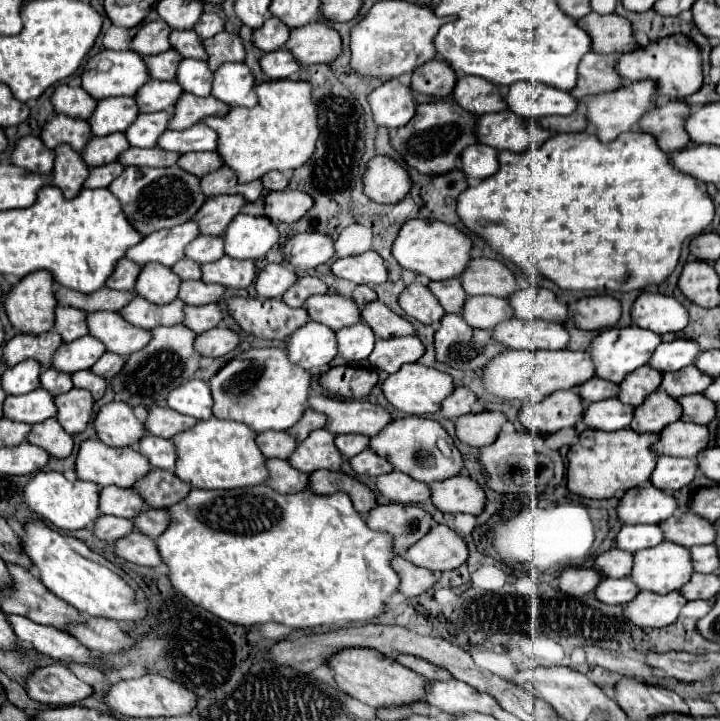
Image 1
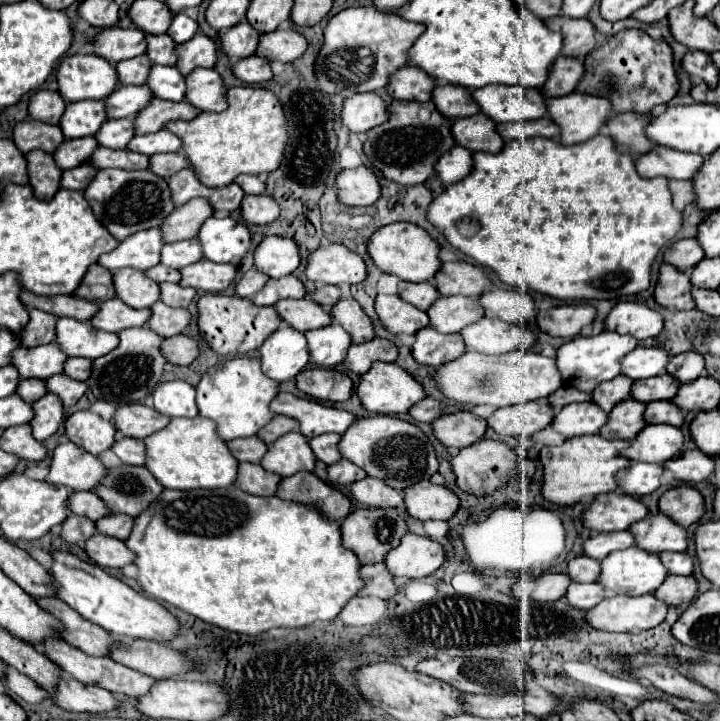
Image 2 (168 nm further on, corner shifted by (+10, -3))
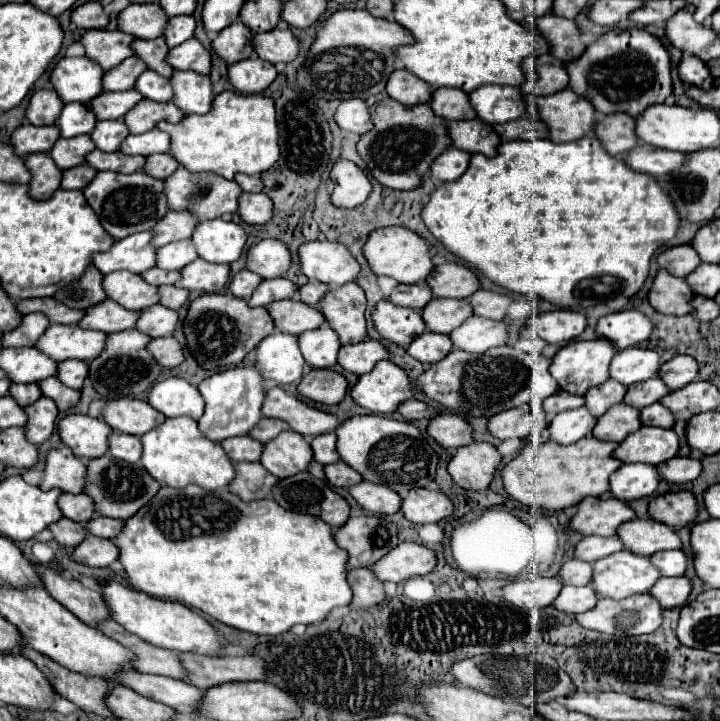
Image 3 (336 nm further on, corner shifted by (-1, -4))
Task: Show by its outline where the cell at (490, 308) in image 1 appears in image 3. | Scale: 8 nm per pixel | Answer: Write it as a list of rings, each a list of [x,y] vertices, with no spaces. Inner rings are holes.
[[[432,299],[424,309],[422,317],[426,329],[434,333],[452,333],[466,319],[474,315],[474,309],[468,299]]]

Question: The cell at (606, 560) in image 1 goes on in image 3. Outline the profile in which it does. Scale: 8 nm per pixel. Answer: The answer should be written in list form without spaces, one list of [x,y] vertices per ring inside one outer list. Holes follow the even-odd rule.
[[[580,559],[566,561],[560,571],[560,579],[564,581],[564,585],[590,585],[592,577],[594,577],[592,563]]]

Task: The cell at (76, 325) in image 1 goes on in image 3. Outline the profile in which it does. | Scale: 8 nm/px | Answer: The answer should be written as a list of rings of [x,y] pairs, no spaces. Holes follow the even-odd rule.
[[[30,313],[22,317],[20,327],[10,333],[4,333],[4,347],[34,347],[40,335],[50,327],[50,321],[44,313]]]

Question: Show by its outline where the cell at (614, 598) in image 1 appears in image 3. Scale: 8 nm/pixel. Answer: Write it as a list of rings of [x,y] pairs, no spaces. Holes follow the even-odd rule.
[[[586,585],[586,587],[564,587],[560,591],[560,597],[556,597],[554,601],[554,607],[564,611],[564,613],[584,613],[584,611],[590,611],[596,607],[596,601],[598,601],[598,595],[594,591],[592,585]]]

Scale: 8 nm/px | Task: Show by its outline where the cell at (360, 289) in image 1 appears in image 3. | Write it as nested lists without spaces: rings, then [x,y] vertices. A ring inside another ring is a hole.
[[[310,281],[310,283],[306,283],[306,285],[300,289],[298,299],[304,301],[304,303],[308,303],[308,305],[312,305],[312,307],[318,307],[320,299],[322,299],[324,293],[328,293],[330,289],[332,289],[330,285],[324,285],[324,283],[320,283],[320,281]]]

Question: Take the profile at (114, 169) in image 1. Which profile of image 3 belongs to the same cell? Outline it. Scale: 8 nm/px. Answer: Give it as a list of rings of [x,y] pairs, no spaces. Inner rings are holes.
[[[78,165],[78,167],[66,169],[60,187],[62,189],[84,189],[96,177],[96,173],[98,171],[90,165]]]

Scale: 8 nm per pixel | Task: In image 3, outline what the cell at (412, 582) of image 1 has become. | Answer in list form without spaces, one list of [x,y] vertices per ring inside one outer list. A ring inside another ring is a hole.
[[[350,569],[350,585],[354,591],[352,603],[356,607],[368,607],[386,601],[384,583],[374,575],[372,569]]]

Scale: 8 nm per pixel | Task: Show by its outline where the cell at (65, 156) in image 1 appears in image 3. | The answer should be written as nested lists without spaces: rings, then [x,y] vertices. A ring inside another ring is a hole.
[[[32,153],[26,157],[26,165],[32,173],[30,195],[34,199],[48,199],[60,189],[62,169],[52,161],[48,153]]]

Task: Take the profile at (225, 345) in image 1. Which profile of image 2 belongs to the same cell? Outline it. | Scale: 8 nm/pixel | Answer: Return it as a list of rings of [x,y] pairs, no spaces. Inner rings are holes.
[[[181,334],[165,338],[161,342],[161,352],[171,364],[191,364],[199,354],[199,346],[193,338]]]

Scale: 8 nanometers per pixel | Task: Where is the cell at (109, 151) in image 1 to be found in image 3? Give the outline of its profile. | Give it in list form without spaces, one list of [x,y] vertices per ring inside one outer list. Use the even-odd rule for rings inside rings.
[[[78,135],[72,139],[58,139],[50,151],[50,157],[56,161],[60,169],[72,169],[76,165],[86,163],[86,155],[94,151],[96,145],[88,135]]]

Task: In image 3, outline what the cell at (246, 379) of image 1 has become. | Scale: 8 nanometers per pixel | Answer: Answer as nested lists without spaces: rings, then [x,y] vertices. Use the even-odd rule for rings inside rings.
[[[238,365],[230,367],[222,373],[216,373],[208,379],[204,379],[198,385],[198,391],[202,393],[206,401],[206,411],[198,421],[200,431],[212,439],[212,441],[224,441],[228,437],[240,437],[248,435],[262,419],[262,403],[266,397],[266,387],[264,387],[264,377],[260,375],[258,367],[250,365]]]

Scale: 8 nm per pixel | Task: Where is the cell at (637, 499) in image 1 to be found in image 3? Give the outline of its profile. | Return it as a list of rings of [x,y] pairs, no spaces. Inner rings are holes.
[[[586,497],[580,501],[578,513],[572,517],[570,525],[582,535],[612,537],[622,523],[632,519],[636,519],[636,511],[626,501],[620,501],[616,497]]]

